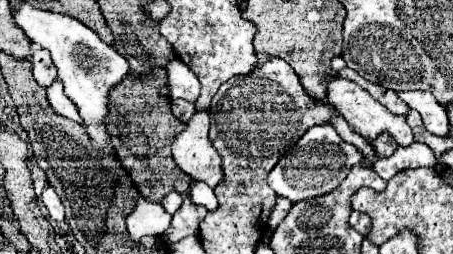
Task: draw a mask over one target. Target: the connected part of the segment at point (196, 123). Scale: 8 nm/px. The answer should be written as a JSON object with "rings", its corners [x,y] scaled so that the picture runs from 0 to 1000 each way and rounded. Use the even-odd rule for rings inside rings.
{"rings":[[[433,437],[428,461],[411,484],[411,508],[380,555],[375,587],[389,650],[406,681],[415,681],[428,713],[450,713],[464,736],[477,736],[494,713],[486,650],[490,618],[468,579],[459,508],[459,437]]]}

